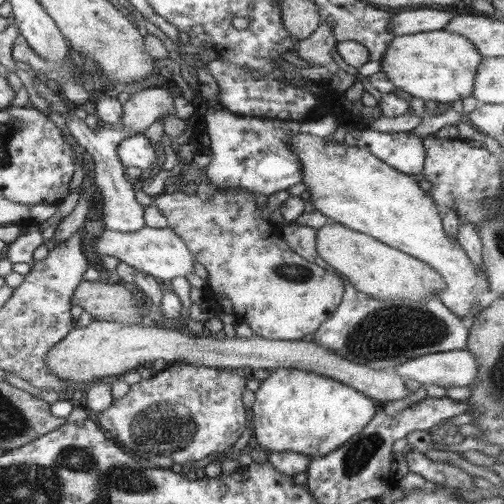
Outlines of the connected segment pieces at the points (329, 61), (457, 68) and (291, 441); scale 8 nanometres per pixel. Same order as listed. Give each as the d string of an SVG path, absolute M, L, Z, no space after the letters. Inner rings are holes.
M321 23L317 31L298 42L296 54L312 66L326 66L334 68L332 49L339 44L334 36L332 27L328 23Z
M443 29L404 34L396 36L389 48L390 52L386 52L380 68L400 94L410 99L451 103L472 96L477 68L484 58L478 53L477 46L465 36Z
M294 368L263 373L252 404L253 436L263 453L299 452L310 458L324 457L364 431L377 416L373 398L341 381Z

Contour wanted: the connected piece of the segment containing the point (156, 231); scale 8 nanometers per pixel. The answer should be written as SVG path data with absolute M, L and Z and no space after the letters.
M144 226L136 232L120 232L117 230L105 229L98 236L94 248L99 256L114 256L118 261L130 265L135 270L147 272L155 276L163 283L169 283L176 276L184 276L194 272L194 255L190 252L185 240L178 236L171 228L150 228Z

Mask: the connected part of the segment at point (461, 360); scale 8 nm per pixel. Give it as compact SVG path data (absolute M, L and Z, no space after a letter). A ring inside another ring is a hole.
M468 349L450 352L435 352L397 364L393 369L403 380L417 380L421 384L436 384L444 388L449 386L468 387L477 375L479 364Z

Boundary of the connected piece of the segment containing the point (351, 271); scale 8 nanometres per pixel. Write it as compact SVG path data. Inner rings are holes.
M329 221L326 225L317 230L317 253L336 272L344 274L354 288L360 289L368 296L373 296L378 300L406 299L409 303L423 300L431 294L438 295L442 288L447 286L446 280L436 269L430 267L426 262L418 260L417 257L410 256L409 253L402 252L401 249L394 248L384 241L376 240L373 236L358 232L356 229L348 228L344 224Z

